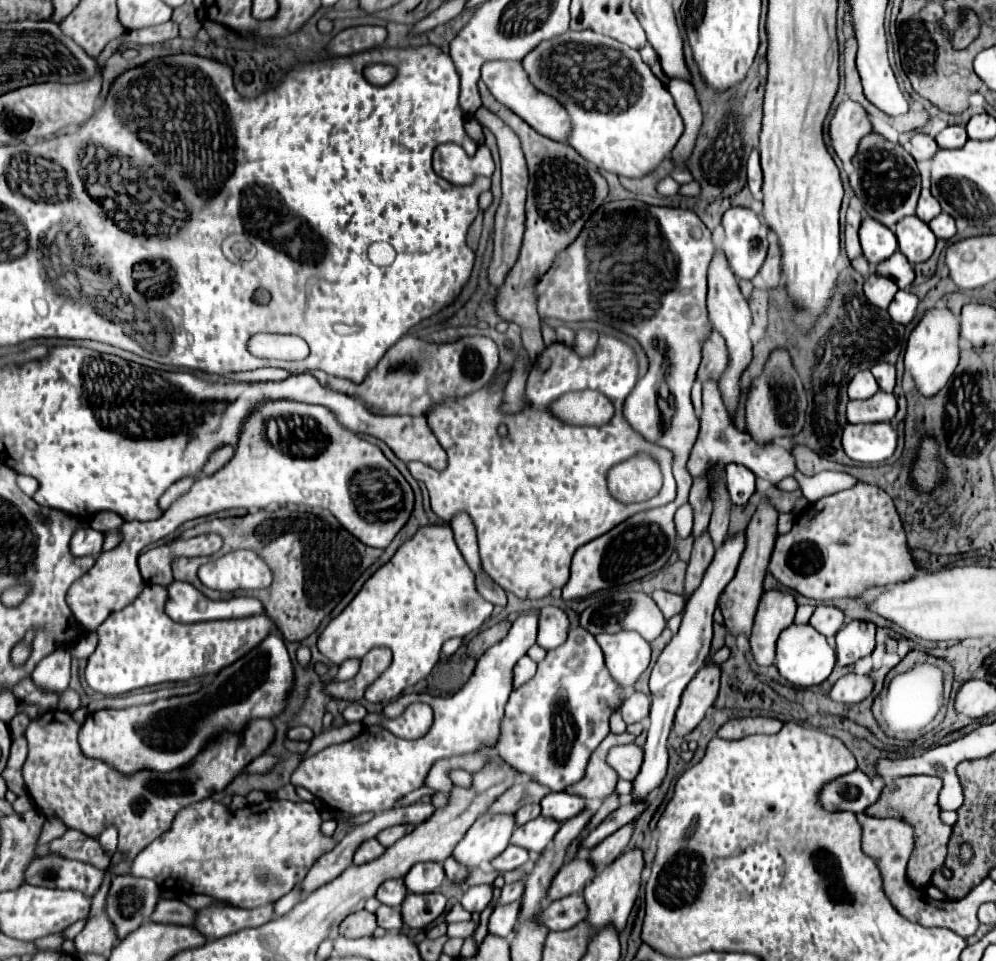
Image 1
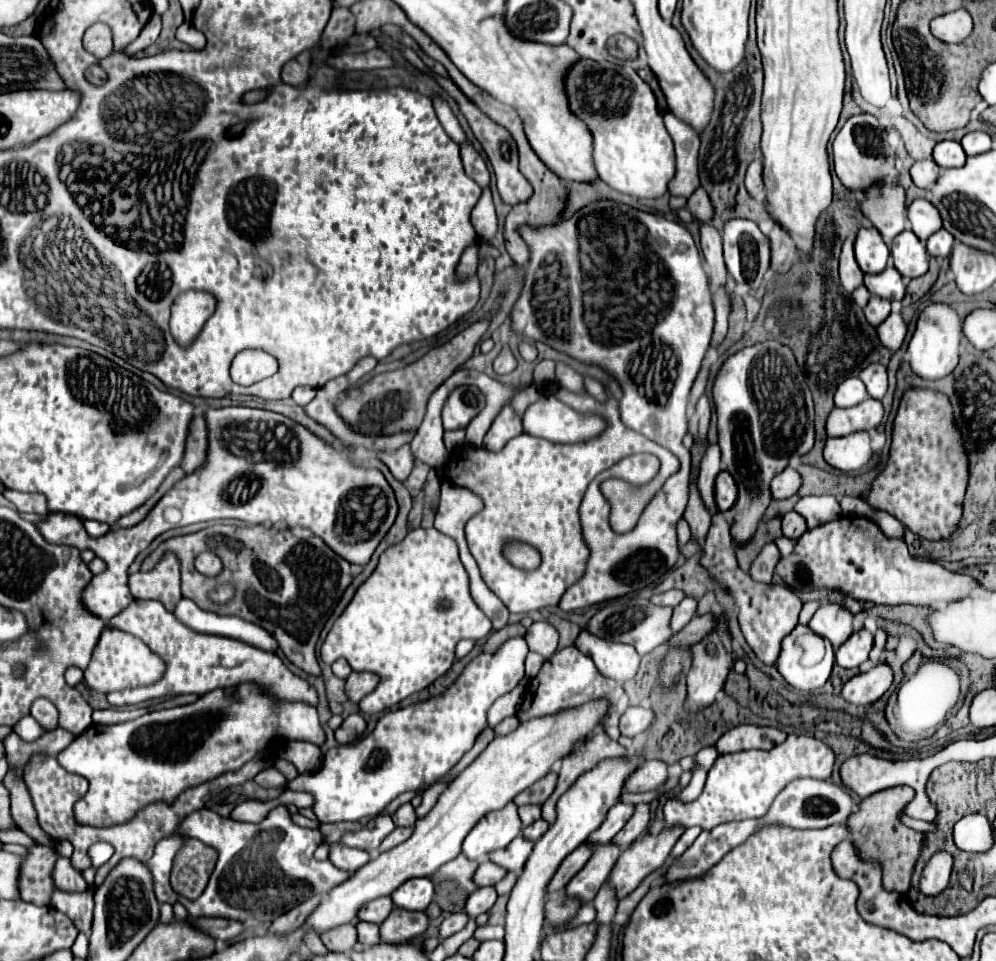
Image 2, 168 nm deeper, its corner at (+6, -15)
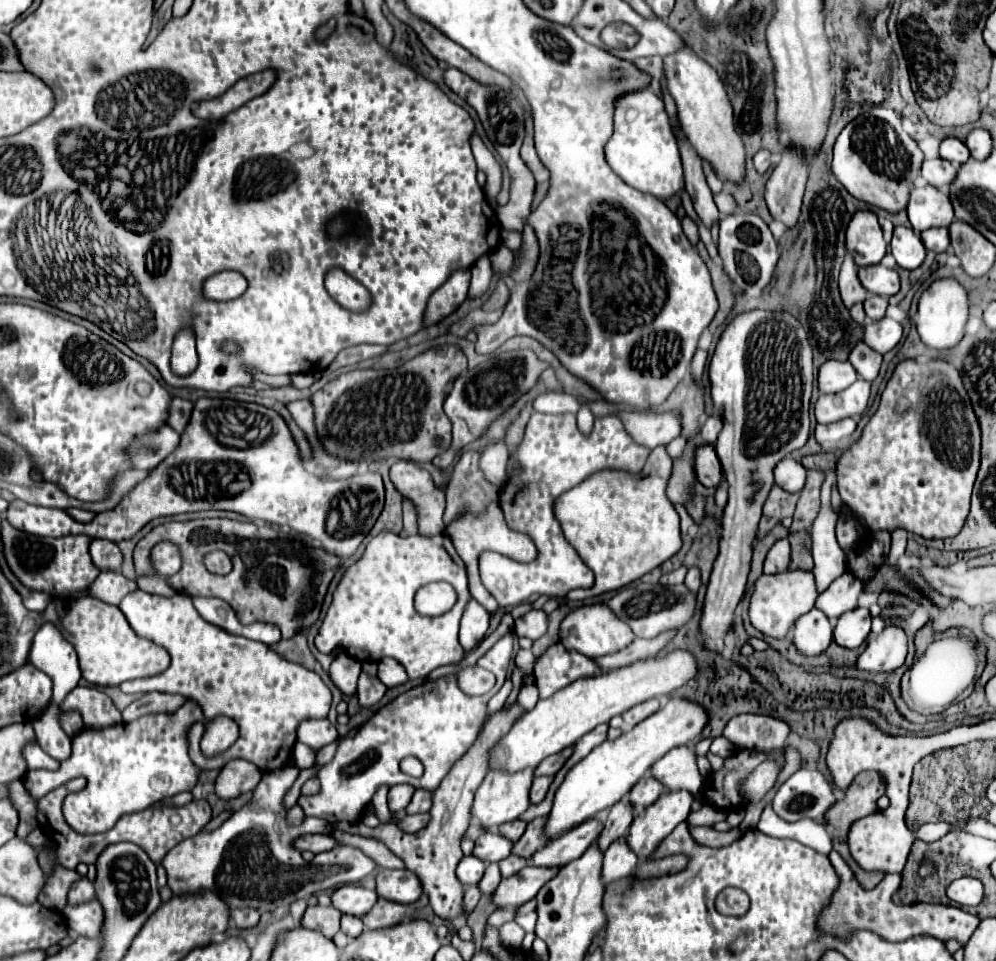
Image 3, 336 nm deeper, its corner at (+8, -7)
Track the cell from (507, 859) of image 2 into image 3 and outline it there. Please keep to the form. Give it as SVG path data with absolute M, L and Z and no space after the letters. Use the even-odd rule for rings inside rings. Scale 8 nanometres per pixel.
M491 831L491 833L483 833L475 841L473 855L479 857L479 859L483 859L483 861L493 863L493 861L507 859L511 855L511 849L513 849L513 841L509 841L507 837L503 837L497 831Z

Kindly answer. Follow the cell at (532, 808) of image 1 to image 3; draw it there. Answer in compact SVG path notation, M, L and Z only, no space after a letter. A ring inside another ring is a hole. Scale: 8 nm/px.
M543 777L543 779L535 779L535 781L533 781L531 793L529 793L529 801L531 801L531 805L537 805L537 803L543 801L543 797L545 797L545 793L547 793L551 781L553 781L553 777Z

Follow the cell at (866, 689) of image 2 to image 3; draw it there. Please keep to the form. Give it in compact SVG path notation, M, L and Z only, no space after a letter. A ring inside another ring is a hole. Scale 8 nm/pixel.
M885 627L875 641L867 645L867 649L859 655L855 667L859 671L873 673L891 673L899 669L907 655L907 637L903 629Z

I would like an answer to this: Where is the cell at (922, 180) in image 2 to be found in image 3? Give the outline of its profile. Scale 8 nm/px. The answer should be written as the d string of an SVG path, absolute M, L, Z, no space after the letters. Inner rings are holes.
M927 159L921 167L921 175L937 189L947 189L947 183L955 177L957 165L943 159Z

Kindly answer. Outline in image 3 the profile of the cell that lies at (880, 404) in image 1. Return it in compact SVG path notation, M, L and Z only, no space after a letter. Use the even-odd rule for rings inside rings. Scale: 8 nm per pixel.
M863 379L847 387L847 391L841 391L835 395L821 395L815 403L817 423L829 425L845 417L863 415L869 405L869 395L871 395L871 385Z

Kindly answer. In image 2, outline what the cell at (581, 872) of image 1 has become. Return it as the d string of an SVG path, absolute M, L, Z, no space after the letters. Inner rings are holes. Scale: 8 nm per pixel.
M617 843L599 845L597 851L593 851L593 859L589 859L589 863L569 881L565 891L569 895L579 895L585 903L593 901L599 887L607 881L619 853L621 849L617 847Z

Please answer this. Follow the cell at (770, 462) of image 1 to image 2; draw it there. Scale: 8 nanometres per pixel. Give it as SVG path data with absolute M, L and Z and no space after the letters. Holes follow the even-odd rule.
M785 467L771 481L773 499L787 499L787 497L795 495L799 491L799 487L801 487L801 475L795 469L791 469L791 467Z

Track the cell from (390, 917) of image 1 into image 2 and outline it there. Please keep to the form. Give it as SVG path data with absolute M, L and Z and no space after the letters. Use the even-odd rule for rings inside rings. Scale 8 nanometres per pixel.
M357 923L357 941L363 945L379 943L379 927L375 923Z

